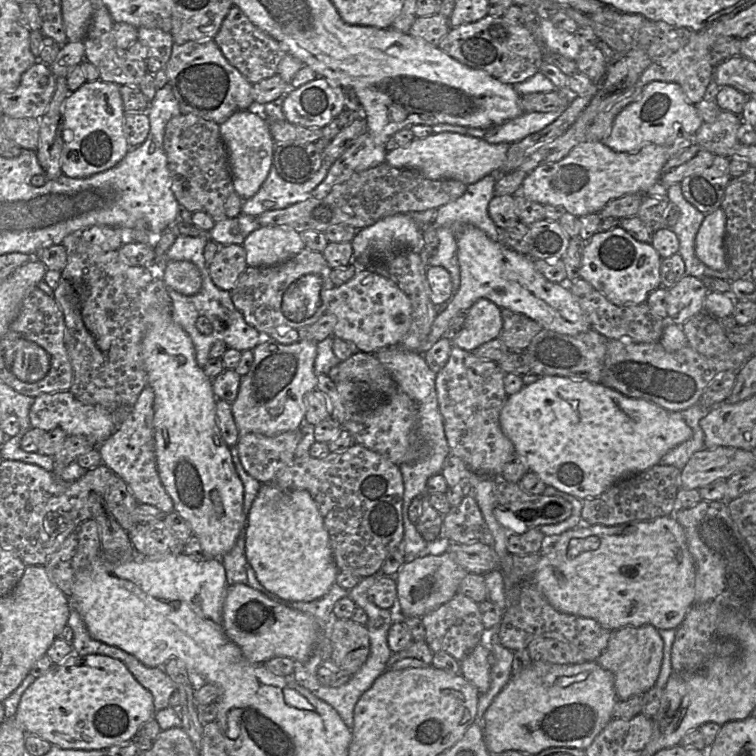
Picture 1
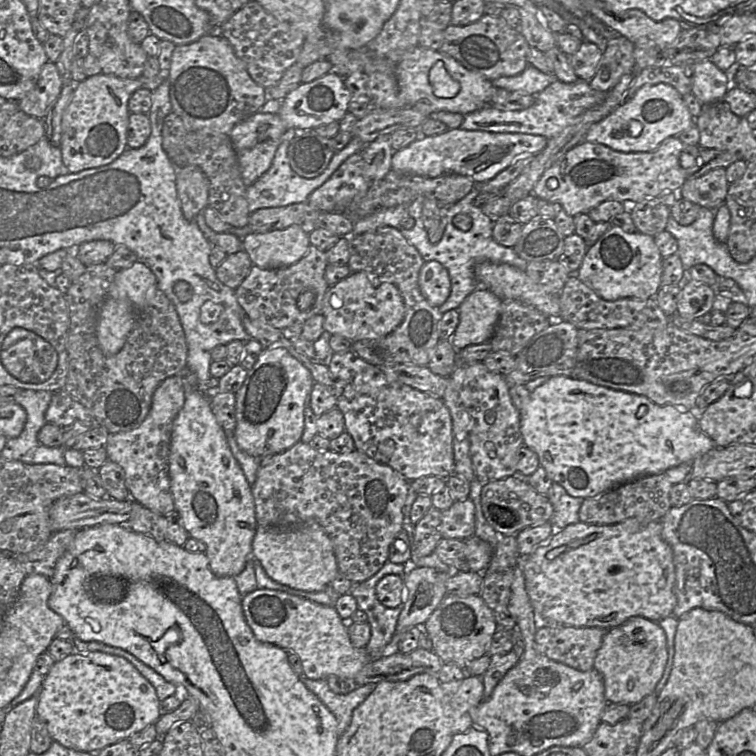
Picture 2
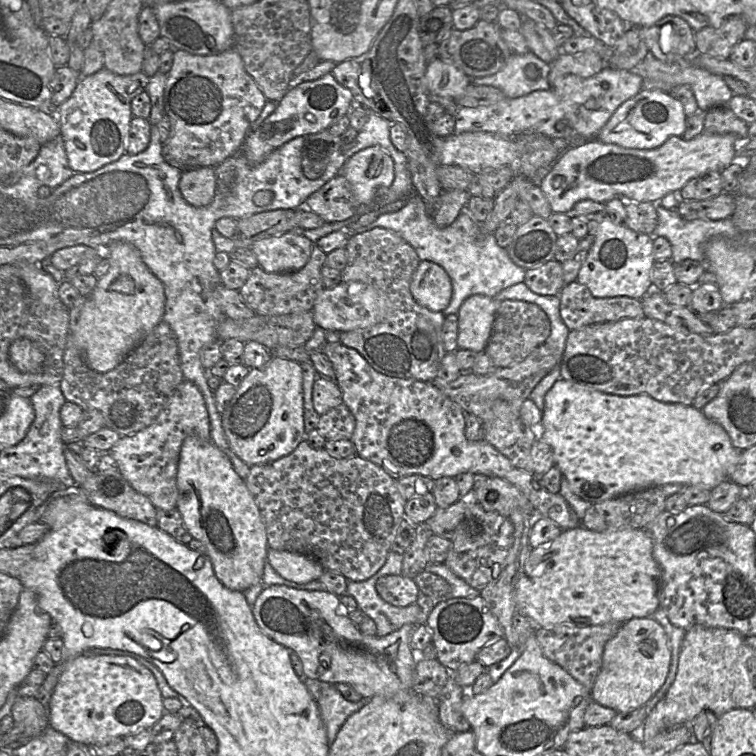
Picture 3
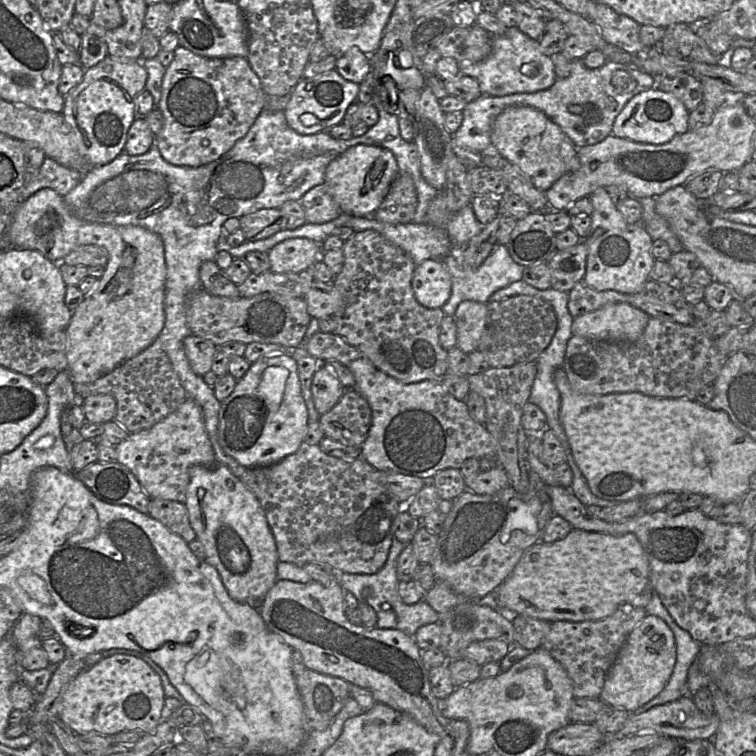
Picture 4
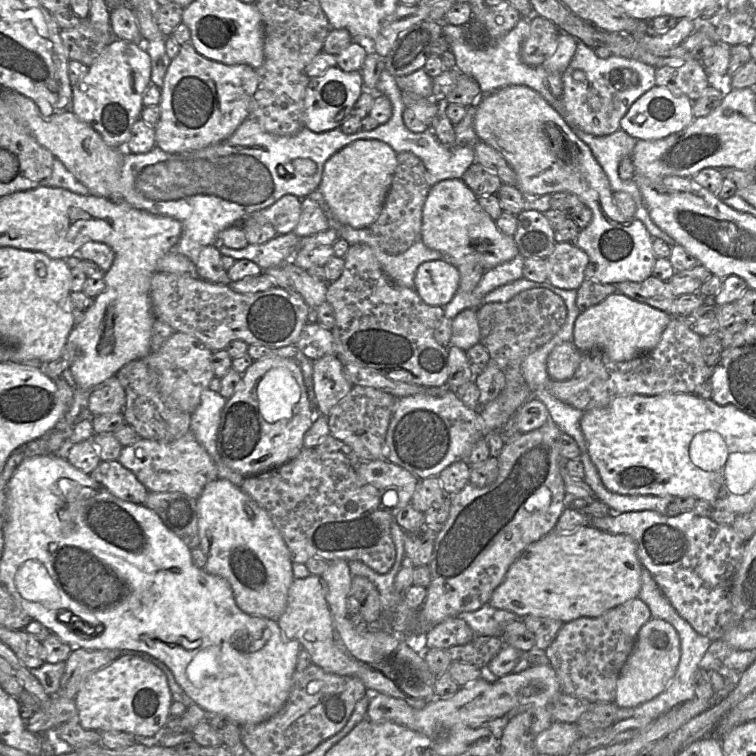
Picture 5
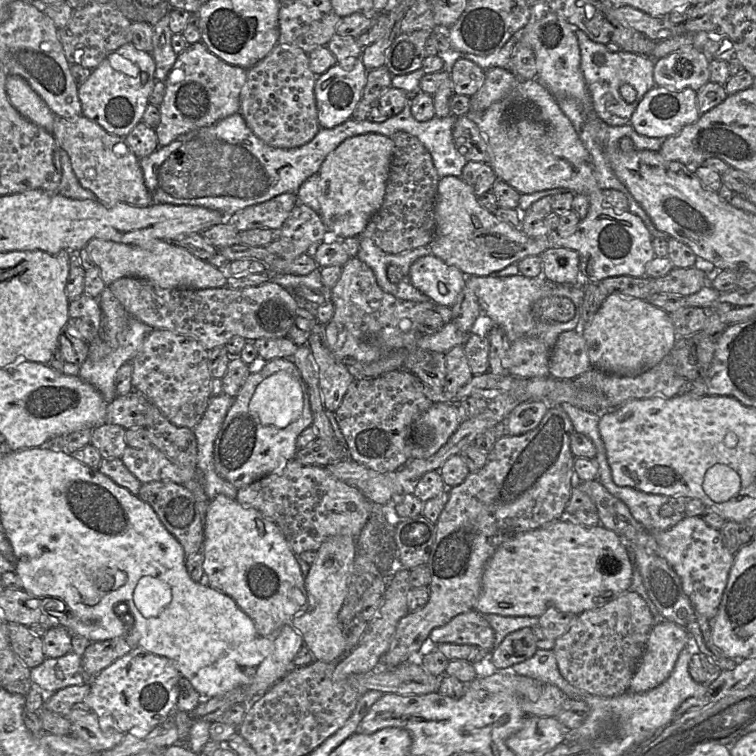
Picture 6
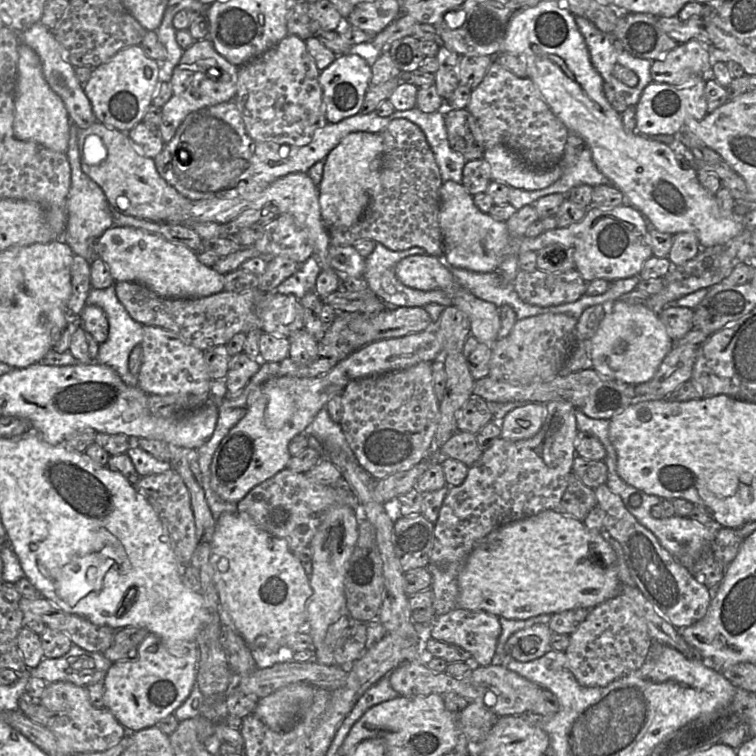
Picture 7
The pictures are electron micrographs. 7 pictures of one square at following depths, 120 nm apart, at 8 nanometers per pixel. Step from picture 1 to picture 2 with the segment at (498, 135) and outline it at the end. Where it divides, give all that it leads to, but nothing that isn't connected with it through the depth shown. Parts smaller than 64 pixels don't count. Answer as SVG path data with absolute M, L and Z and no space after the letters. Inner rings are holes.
M578 78L574 83L564 83L555 79L551 85L537 94L535 103L529 108L502 111L492 106L486 106L464 115L459 128L490 133L531 134L550 139L566 126L574 123L575 118L604 101L606 92L594 90L589 82Z

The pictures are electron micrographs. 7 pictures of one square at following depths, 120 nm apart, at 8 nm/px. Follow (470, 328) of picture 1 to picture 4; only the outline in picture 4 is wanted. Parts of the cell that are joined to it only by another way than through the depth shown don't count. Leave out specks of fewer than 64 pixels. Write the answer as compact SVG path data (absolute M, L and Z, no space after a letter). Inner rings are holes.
M462 301L454 314L456 322L456 347L466 354L478 350L486 327L487 304L477 301Z

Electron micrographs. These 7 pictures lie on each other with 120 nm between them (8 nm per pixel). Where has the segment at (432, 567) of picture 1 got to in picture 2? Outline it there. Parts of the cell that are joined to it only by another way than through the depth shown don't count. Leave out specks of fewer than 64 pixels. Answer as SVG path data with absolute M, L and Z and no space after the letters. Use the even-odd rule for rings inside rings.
M410 565L403 576L405 602L389 644L382 650L386 657L399 652L399 642L413 627L422 627L433 611L447 595L445 586L450 574L441 573L430 567Z

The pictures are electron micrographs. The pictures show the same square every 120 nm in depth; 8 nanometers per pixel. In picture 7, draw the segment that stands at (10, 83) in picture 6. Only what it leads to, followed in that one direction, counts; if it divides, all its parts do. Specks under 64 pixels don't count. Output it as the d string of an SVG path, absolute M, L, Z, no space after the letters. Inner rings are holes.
M19 43L18 72L15 89L13 133L19 140L33 141L53 151L65 153L70 138L70 118L63 100L47 83L39 55L29 46Z

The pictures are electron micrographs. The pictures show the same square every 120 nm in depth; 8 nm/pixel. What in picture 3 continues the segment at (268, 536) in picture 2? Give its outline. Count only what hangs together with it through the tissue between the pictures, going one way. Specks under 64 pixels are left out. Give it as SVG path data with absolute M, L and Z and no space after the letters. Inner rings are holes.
M269 548L267 563L280 576L296 583L318 580L325 570L321 563L311 555L289 550Z

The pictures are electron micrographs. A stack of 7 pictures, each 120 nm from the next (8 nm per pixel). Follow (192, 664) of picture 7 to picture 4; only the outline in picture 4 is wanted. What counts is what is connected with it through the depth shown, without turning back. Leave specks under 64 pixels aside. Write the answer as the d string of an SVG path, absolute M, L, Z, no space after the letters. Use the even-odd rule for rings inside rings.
M123 654L103 658L68 685L58 717L75 733L152 732L162 720L165 694L160 676L144 660Z

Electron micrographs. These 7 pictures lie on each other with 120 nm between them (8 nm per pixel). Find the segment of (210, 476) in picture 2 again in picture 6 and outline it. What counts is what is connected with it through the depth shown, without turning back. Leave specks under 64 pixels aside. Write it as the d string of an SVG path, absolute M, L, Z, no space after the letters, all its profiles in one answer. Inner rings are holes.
M222 494L212 499L204 518L202 553L207 585L232 598L252 619L257 632L262 636L276 633L282 626L290 624L294 616L311 606L310 601L299 606L289 598L289 590L297 587L309 599L305 586L306 576L302 574L298 556L291 550L281 530L254 508L245 507Z

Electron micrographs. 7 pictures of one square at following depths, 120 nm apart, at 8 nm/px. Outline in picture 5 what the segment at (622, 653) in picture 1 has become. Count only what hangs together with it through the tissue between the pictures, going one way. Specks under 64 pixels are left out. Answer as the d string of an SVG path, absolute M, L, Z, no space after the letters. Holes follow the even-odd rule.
M650 618L639 630L634 647L617 680L614 703L619 708L632 708L662 693L673 678L680 661L680 639L667 621Z

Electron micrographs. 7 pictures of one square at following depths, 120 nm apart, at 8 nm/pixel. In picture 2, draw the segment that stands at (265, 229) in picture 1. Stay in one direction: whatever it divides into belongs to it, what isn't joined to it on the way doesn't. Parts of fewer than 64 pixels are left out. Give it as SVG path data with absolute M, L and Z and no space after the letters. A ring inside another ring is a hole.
M295 225L266 233L249 233L242 243L252 264L263 269L290 266L299 261L310 246L308 234Z

